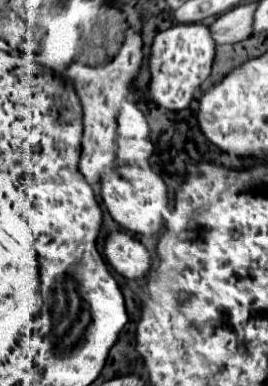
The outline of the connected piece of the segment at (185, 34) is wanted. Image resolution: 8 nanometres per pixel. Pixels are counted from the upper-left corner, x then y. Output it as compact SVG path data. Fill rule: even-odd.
M176 24L158 32L150 52L150 96L166 110L184 110L190 106L200 84L210 76L216 56L216 42L206 24Z

